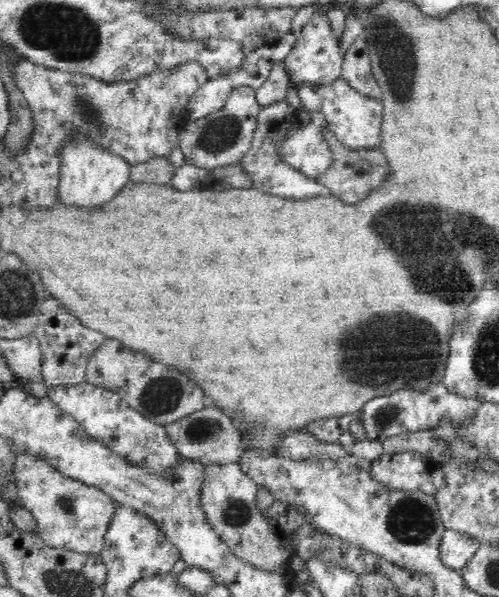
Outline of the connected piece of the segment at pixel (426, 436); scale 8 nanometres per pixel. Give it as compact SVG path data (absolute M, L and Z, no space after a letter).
M431 430L407 432L384 440L383 452L386 454L420 452L422 456L429 456L442 462L444 454L448 452L448 442L436 438Z

